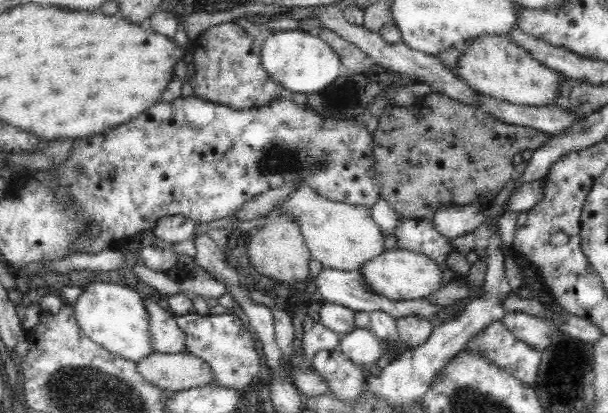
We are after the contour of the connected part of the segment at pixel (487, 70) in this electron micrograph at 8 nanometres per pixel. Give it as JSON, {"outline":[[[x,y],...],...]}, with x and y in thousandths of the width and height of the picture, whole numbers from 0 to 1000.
{"outline":[[[798,80],[788,90],[765,94],[753,109],[752,167],[747,177],[783,225],[816,235],[847,254],[903,257],[913,240],[913,220],[929,184],[883,150],[863,116],[840,102],[834,82]]]}

